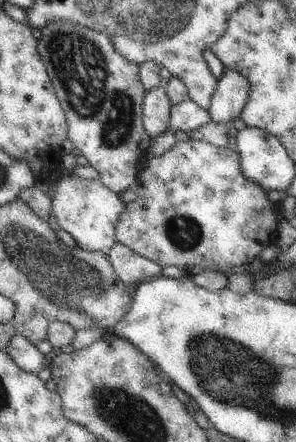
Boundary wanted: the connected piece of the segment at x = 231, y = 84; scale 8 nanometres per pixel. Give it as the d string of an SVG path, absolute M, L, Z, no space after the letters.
M225 69L211 98L211 120L224 124L241 116L249 97L250 83L238 69Z

